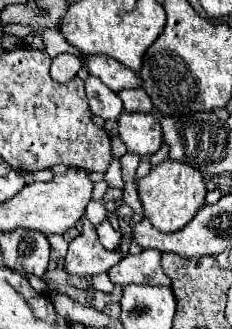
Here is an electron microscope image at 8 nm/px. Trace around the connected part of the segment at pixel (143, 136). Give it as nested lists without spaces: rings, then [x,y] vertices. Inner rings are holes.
[[[123,111],[119,117],[119,137],[125,147],[139,157],[153,155],[163,143],[161,125],[153,113]]]

